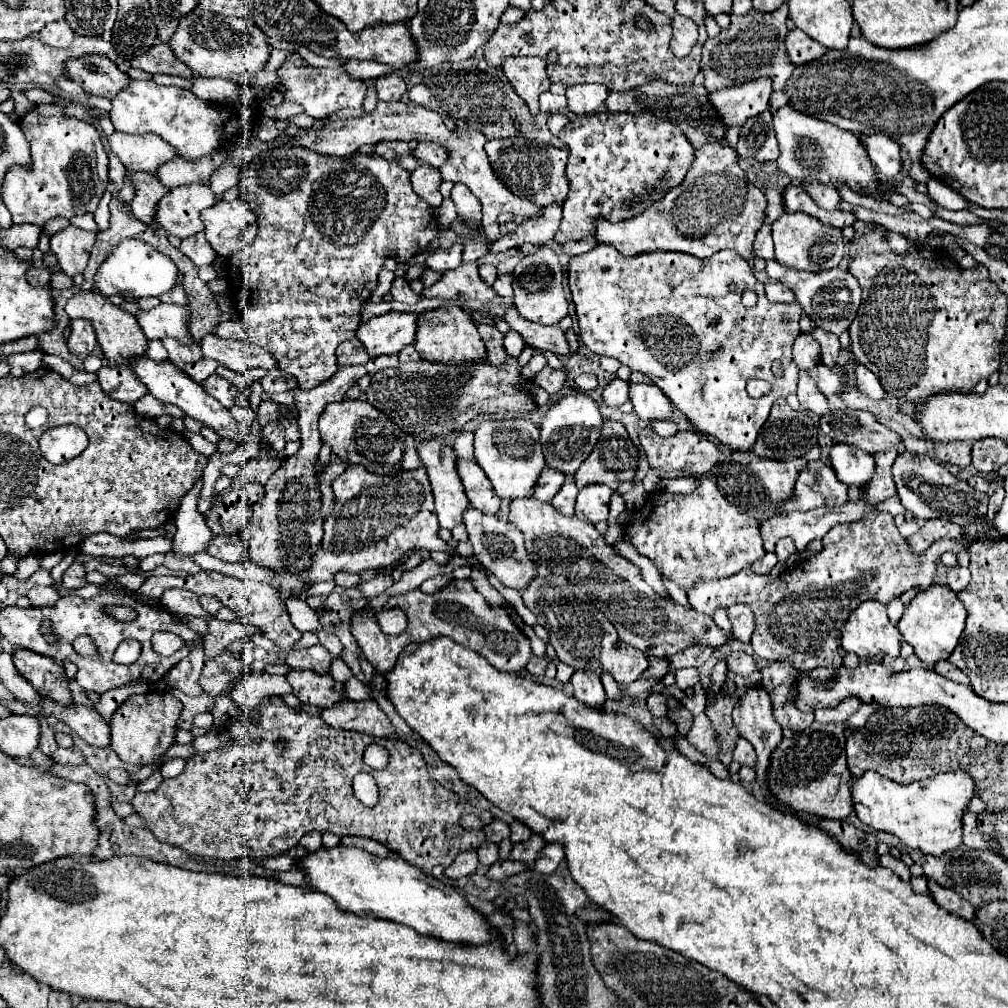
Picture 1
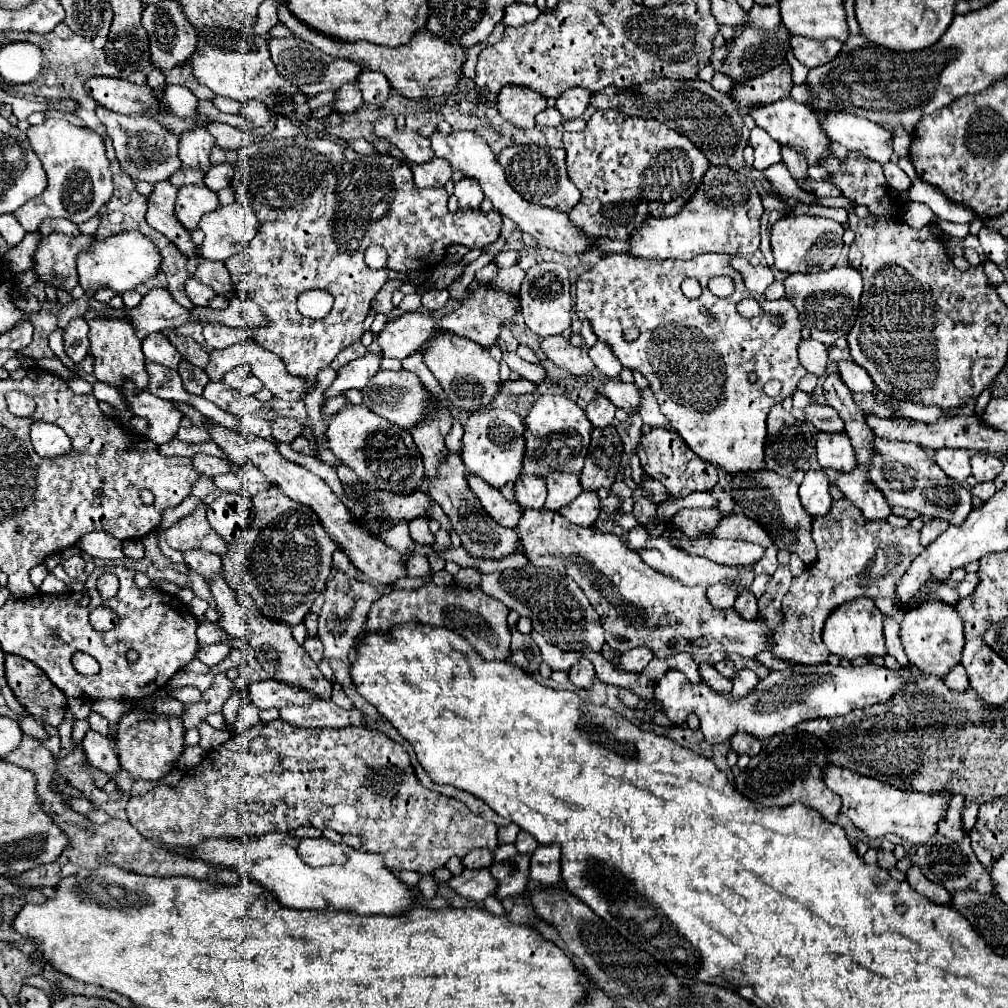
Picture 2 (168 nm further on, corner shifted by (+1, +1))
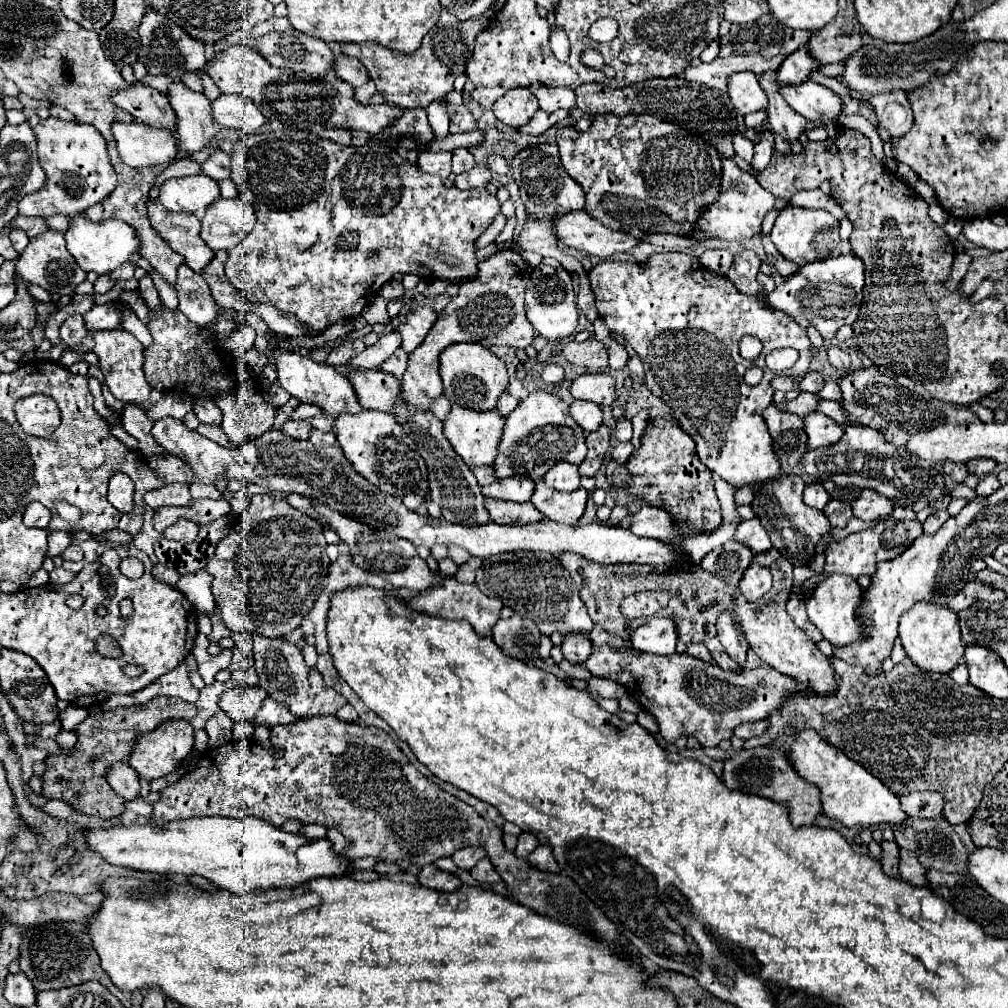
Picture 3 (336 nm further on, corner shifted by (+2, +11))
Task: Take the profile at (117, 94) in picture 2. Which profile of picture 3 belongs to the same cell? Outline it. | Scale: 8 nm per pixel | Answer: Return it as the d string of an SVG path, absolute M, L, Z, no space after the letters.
M139 80L123 90L113 90L109 100L117 108L129 112L135 120L141 120L145 124L161 124L161 128L173 130L173 108L169 104L169 98Z

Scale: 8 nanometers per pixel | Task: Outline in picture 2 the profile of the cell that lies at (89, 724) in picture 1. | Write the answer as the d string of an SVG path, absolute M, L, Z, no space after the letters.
M90 730L82 740L82 750L86 752L90 764L108 774L110 778L116 778L120 774L122 766L118 762L116 750L112 748L112 742L106 736Z

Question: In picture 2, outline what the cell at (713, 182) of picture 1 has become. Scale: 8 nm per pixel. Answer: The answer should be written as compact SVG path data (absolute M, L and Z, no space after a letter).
M710 166L702 186L694 198L682 208L680 214L672 218L646 218L640 230L630 238L630 254L636 258L682 258L690 260L700 254L732 254L732 256L752 256L760 246L760 216L762 216L762 198L756 186L740 172L726 166Z

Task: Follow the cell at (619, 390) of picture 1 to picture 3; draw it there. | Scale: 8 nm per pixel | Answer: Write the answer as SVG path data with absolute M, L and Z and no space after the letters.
M575 400L571 404L571 416L577 420L577 424L585 432L593 432L603 422L603 410L599 404L593 404L589 400Z

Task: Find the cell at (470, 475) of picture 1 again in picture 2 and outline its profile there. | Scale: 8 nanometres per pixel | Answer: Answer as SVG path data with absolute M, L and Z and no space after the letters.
M468 474L468 484L472 488L472 492L480 498L484 510L490 514L490 518L494 518L498 524L506 526L506 528L516 528L518 520L522 516L522 508L516 502L506 500L498 490L494 490L492 486L486 486L486 482L482 482L482 478Z

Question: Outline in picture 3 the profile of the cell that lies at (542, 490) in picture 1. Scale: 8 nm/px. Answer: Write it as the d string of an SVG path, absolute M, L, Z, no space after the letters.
M501 478L495 480L491 486L485 486L481 492L483 496L493 496L497 500L509 500L509 502L529 502L535 490L535 482L531 478Z

